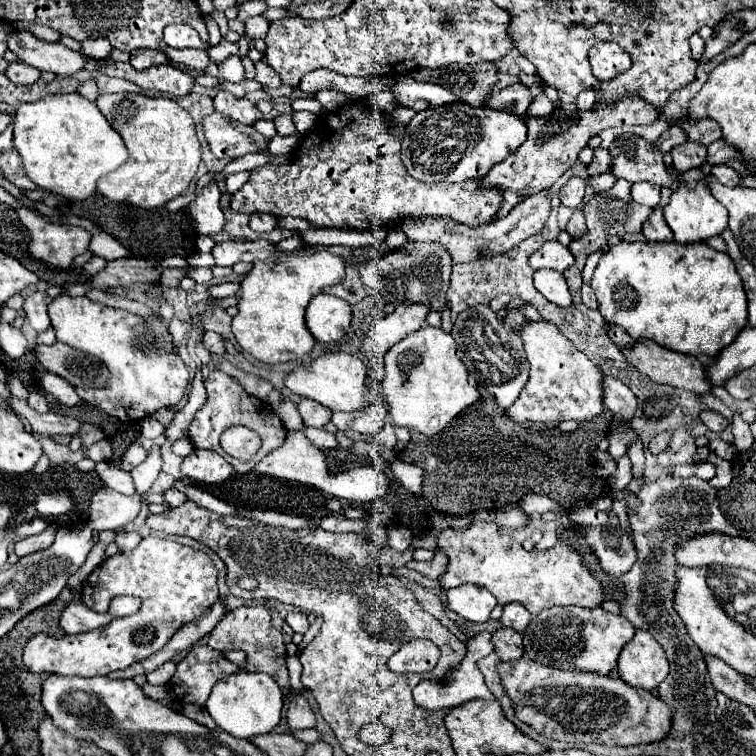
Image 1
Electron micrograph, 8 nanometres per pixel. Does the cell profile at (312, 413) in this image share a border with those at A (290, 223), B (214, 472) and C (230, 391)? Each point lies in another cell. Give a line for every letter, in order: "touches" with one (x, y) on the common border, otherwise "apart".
A: apart
B: apart
C: apart

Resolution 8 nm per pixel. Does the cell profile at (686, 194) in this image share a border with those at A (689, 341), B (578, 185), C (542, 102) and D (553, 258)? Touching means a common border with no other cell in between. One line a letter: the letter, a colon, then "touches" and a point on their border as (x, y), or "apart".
A: touches (687, 245)
B: apart
C: apart
D: apart

